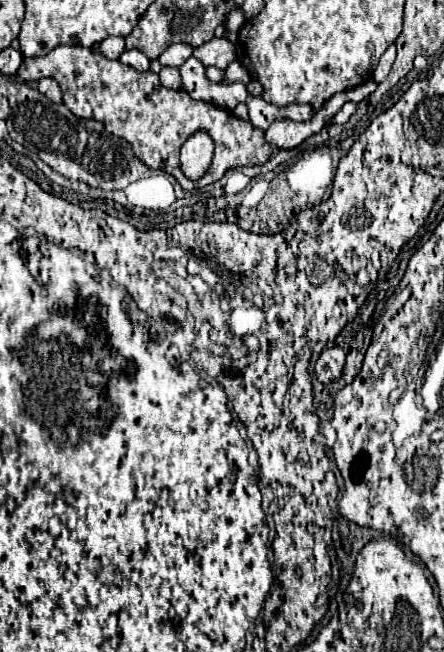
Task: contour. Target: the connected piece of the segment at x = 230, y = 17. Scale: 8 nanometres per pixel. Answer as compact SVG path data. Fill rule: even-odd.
M240 7L232 10L227 15L226 26L230 31L238 32L244 23L245 18Z

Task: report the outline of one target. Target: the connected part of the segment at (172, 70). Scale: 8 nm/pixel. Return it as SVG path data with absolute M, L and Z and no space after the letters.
M162 67L160 81L168 89L182 89L182 79L180 79L180 69L178 67Z

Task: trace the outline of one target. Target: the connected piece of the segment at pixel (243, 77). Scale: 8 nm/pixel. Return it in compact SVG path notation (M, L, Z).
M234 61L234 63L230 63L228 67L226 67L226 71L224 71L224 81L222 81L222 85L228 85L228 83L248 83L250 81L250 73L242 67L242 63L240 61Z

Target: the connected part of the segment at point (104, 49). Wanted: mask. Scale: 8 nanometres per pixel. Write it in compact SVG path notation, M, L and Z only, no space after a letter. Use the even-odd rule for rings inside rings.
M108 37L100 43L100 53L108 59L116 59L124 53L124 39L122 37Z

